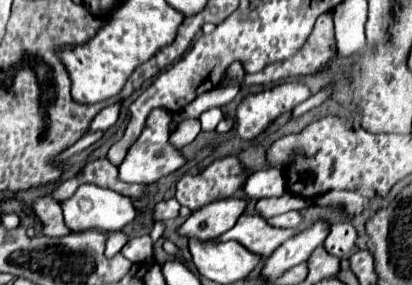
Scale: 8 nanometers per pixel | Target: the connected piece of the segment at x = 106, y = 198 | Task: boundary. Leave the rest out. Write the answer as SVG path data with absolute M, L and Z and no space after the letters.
M81 184L71 198L61 202L61 208L65 214L65 224L75 232L89 230L89 228L99 228L105 232L117 232L137 216L137 208L133 206L133 202L127 196L99 188L95 184Z

